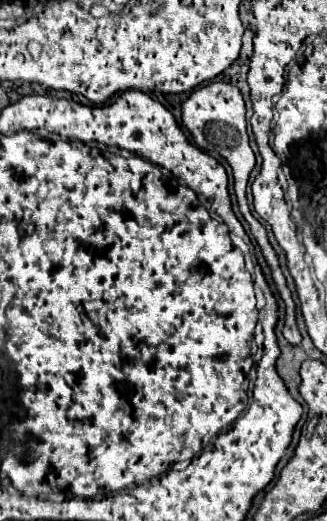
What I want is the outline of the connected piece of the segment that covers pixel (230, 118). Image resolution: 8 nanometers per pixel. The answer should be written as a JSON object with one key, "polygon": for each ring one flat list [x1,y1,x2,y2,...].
{"polygon":[[212,82,212,84,206,84,206,86,200,86,196,88,190,98,182,104,182,124,186,126,186,130,192,134,194,142,202,148,202,150,210,150,210,152,218,152,222,158,226,158,226,162,230,164,232,168,232,174,234,174,234,190,236,190,236,196,238,196,238,204,240,204,240,212,244,214,246,222,250,224,250,230,252,230,252,236,258,240,258,246,262,248,264,252,264,258,266,262,270,264,272,268,272,278,274,278,274,284,282,296,282,300,286,302,286,324,284,324,284,338,298,346,298,342,302,340,300,336,300,330,296,326,296,304,292,300,292,294,286,286,286,278,280,270,280,262,278,262,278,254,274,252,270,240,268,240,268,232,264,228,264,224,260,224,252,212,250,212,250,206,248,206,248,200,246,200,246,186,248,186,248,178,250,178,250,172,256,164,256,158,254,158,254,152,250,148,250,140,248,140,248,132,246,132,246,104,242,100,242,94,236,86,232,84,226,84,226,82]]}

